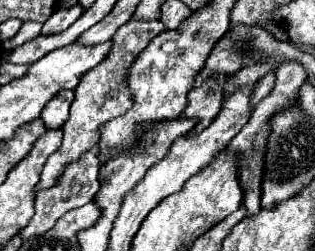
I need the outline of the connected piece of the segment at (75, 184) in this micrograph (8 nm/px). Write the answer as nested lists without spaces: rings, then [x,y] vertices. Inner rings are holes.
[[[93,147],[91,151],[87,151],[79,161],[71,163],[63,177],[59,179],[57,185],[53,185],[51,189],[45,189],[45,191],[39,191],[37,193],[37,199],[35,199],[35,215],[31,219],[31,225],[29,225],[29,233],[31,235],[39,235],[39,233],[45,233],[47,229],[51,229],[59,217],[63,217],[67,211],[71,209],[77,209],[77,207],[83,207],[85,203],[93,201],[95,193],[99,191],[101,183],[99,183],[99,159],[97,159],[97,147]]]

